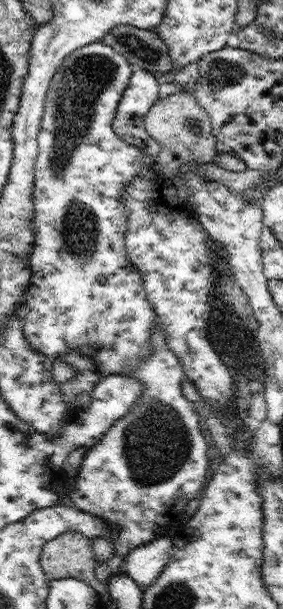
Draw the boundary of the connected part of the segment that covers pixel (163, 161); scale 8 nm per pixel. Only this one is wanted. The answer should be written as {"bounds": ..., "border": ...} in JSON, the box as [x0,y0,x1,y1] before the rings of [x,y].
{"bounds":[145,91,218,179],"border":[[[190,91],[158,98],[146,114],[145,128],[161,147],[159,155],[154,160],[155,169],[159,174],[170,179],[177,176],[187,160],[196,160],[200,164],[214,161],[218,155],[217,139],[211,127],[208,112]]]}

